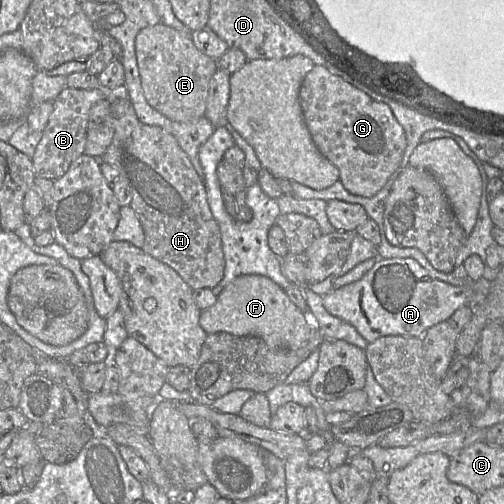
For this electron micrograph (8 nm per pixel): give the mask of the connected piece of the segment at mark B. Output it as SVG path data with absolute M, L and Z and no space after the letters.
M66 87L53 100L53 111L49 116L48 123L43 130L43 135L39 141L35 153L31 158L36 177L56 180L62 177L69 169L71 163L84 153L87 123L89 111L98 101L104 99L103 87L96 89L76 89Z

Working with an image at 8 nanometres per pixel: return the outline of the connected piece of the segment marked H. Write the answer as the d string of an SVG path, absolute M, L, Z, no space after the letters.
M129 99L110 103L103 123L114 129L114 136L100 157L100 163L109 163L130 183L130 207L137 214L145 235L142 250L173 268L193 290L217 286L224 277L225 268L220 229L209 208L205 183L176 138L159 126L143 124Z

